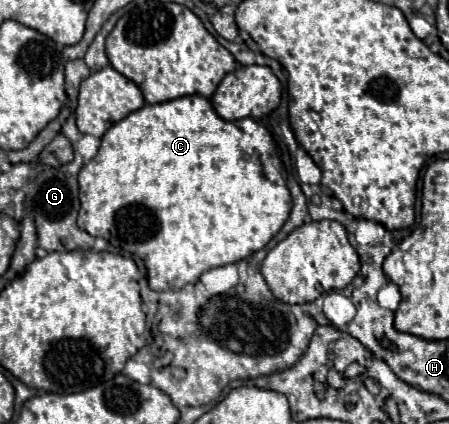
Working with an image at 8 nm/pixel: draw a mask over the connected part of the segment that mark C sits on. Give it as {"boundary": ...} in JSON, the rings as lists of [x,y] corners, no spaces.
{"boundary":[[[198,94],[182,96],[182,98],[160,102],[160,104],[146,104],[144,108],[128,114],[124,120],[116,122],[102,136],[102,146],[94,160],[96,160],[96,164],[84,164],[78,174],[80,204],[82,204],[80,216],[78,216],[78,226],[92,236],[106,238],[112,246],[116,246],[124,252],[144,256],[142,260],[146,262],[148,284],[152,290],[174,290],[174,288],[182,288],[184,284],[196,284],[202,272],[206,272],[210,268],[234,264],[238,260],[252,256],[254,252],[262,250],[272,240],[272,236],[282,228],[282,224],[288,220],[290,210],[292,210],[292,196],[286,186],[282,162],[280,162],[272,134],[252,118],[244,118],[244,120],[236,120],[236,122],[228,122],[228,120],[220,118],[216,114],[216,110],[212,108],[212,102]]]}

